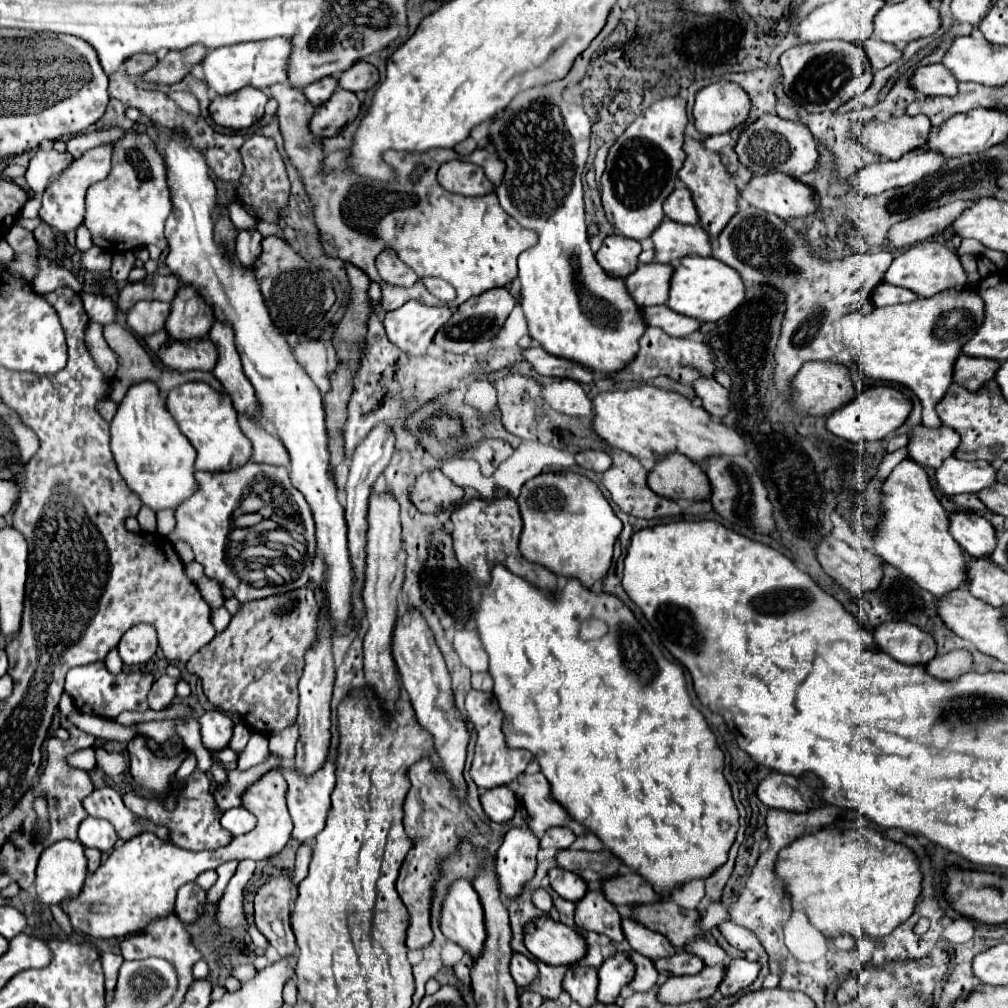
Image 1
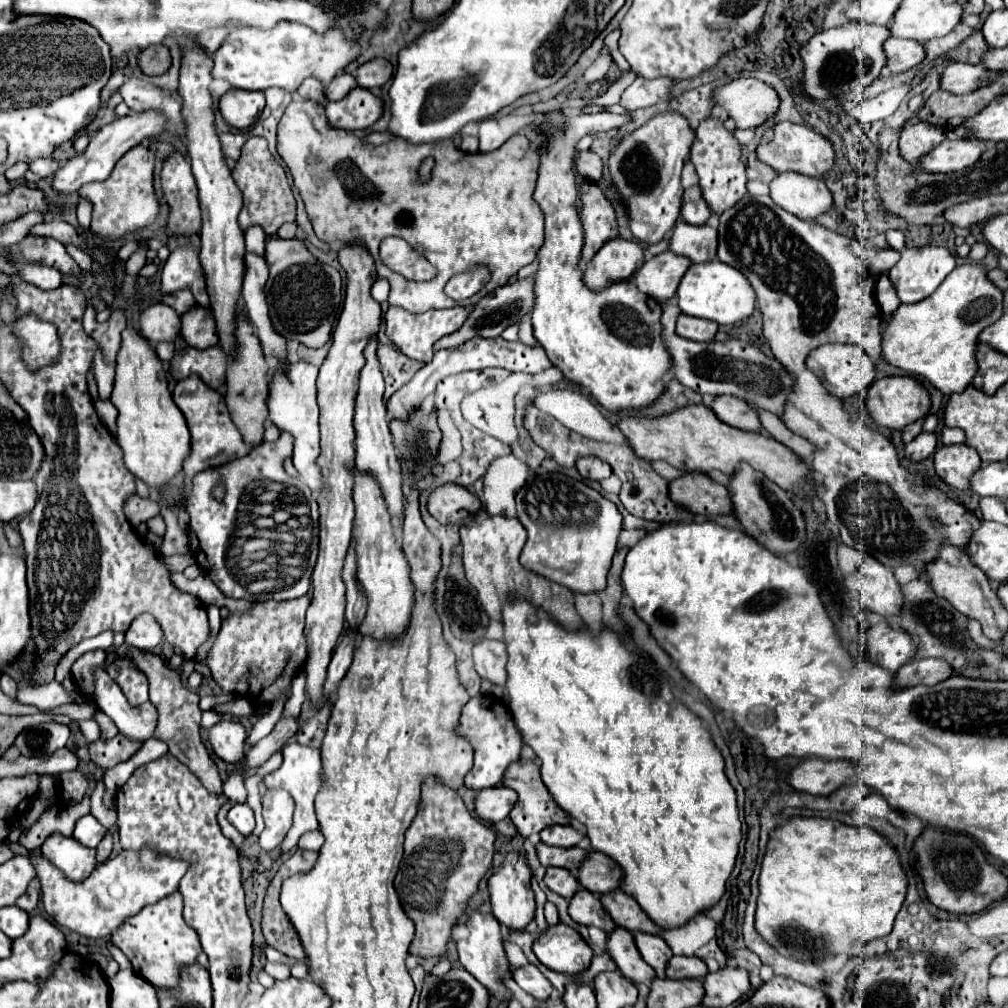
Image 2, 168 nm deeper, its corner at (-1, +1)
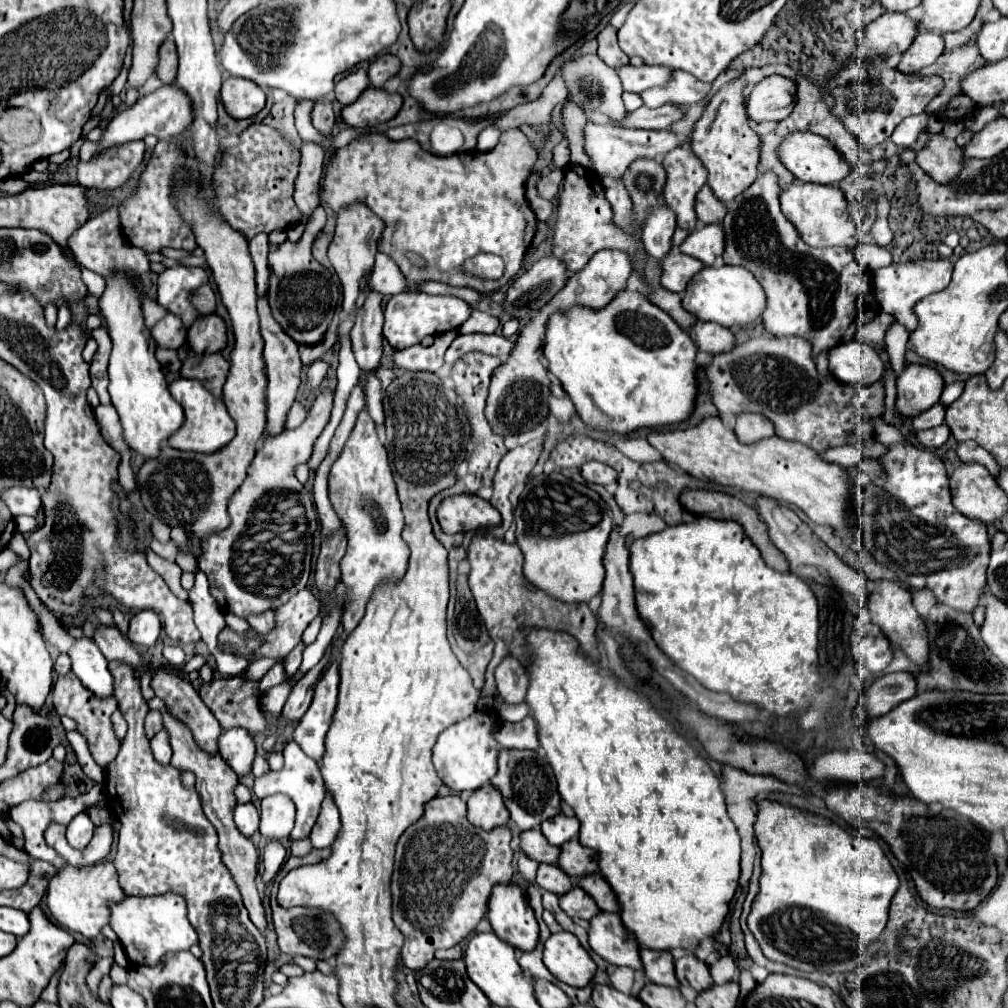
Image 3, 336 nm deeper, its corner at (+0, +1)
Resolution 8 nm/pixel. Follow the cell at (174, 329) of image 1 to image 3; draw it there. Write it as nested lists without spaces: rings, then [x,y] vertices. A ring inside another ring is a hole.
[[[202,315],[188,329],[188,345],[194,353],[220,353],[226,343],[226,323],[218,315]]]

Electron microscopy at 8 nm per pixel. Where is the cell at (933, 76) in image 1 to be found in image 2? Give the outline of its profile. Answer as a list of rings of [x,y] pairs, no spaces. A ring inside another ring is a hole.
[[[951,63],[939,81],[939,87],[943,91],[961,95],[961,93],[969,93],[973,89],[979,89],[979,85],[985,85],[989,79],[993,77],[993,73],[989,73],[987,69],[983,69],[981,65],[969,65],[969,63]]]

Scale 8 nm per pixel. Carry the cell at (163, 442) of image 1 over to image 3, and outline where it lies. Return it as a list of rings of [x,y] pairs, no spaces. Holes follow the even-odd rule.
[[[114,271],[106,277],[106,289],[98,305],[112,339],[108,393],[120,415],[126,443],[136,449],[144,459],[150,459],[160,453],[162,441],[166,441],[184,423],[184,411],[168,393],[160,363],[154,357],[156,341],[150,337],[150,329],[146,329],[142,317],[144,295],[146,293],[142,285],[134,281],[130,271]]]

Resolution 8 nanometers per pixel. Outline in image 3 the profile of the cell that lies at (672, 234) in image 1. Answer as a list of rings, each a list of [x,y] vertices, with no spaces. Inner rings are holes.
[[[704,225],[688,235],[688,239],[680,245],[680,251],[700,259],[704,265],[714,265],[716,257],[724,253],[724,247],[722,225]]]

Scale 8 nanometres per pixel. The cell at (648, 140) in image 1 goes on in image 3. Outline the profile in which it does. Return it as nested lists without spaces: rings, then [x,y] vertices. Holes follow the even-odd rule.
[[[660,203],[658,209],[646,219],[642,231],[642,243],[646,247],[646,253],[656,261],[662,261],[662,257],[672,251],[674,231],[676,231],[676,217],[666,207],[666,203]]]

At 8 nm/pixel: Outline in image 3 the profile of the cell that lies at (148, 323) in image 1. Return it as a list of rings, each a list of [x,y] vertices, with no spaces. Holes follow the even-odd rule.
[[[168,313],[162,321],[158,321],[158,325],[152,327],[152,337],[162,349],[180,349],[186,341],[186,333],[186,327],[174,313]]]

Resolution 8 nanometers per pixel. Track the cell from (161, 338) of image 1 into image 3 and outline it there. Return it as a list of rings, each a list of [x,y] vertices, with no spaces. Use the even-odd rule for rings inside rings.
[[[158,347],[158,349],[156,349],[156,357],[158,357],[160,365],[162,365],[164,369],[168,369],[168,371],[174,371],[174,373],[176,373],[176,371],[182,367],[182,361],[180,361],[180,357],[178,357],[176,351]]]

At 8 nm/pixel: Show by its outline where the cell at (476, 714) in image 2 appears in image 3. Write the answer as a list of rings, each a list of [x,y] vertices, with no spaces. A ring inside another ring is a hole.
[[[476,711],[466,721],[460,721],[452,727],[448,727],[436,741],[432,761],[434,767],[444,781],[446,787],[452,791],[474,791],[478,787],[484,787],[490,783],[490,779],[498,771],[498,751],[500,745],[494,739],[494,727],[498,723],[498,717],[488,711]]]

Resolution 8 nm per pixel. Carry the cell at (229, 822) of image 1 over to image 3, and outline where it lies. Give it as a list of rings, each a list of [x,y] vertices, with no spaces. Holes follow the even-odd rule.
[[[242,803],[242,805],[236,805],[234,821],[236,821],[236,827],[238,827],[238,831],[240,831],[242,835],[252,837],[252,835],[258,831],[260,813],[256,811],[256,807],[254,807],[252,803]]]

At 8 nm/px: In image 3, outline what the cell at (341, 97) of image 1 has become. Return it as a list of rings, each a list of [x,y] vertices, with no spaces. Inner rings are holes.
[[[370,87],[352,105],[346,105],[342,109],[342,119],[350,127],[368,129],[394,119],[400,107],[402,107],[402,95],[398,93],[392,95],[384,89]]]

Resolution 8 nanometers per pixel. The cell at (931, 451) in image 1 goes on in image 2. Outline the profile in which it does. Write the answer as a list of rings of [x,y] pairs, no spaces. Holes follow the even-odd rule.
[[[959,443],[959,445],[943,445],[935,449],[933,465],[935,465],[935,473],[947,485],[957,489],[967,489],[969,475],[981,467],[981,459],[975,453],[975,449],[971,449],[965,443]]]

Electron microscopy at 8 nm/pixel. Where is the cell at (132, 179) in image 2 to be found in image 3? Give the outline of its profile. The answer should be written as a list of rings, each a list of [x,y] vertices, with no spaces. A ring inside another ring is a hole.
[[[128,141],[126,145],[114,145],[100,153],[94,153],[90,161],[78,163],[78,183],[84,187],[96,189],[116,189],[128,181],[132,171],[142,163],[144,157],[144,141]]]

